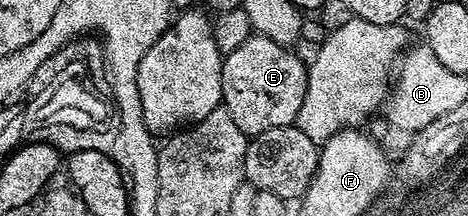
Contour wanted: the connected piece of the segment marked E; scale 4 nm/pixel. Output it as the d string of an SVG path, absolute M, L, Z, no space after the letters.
M252 35L237 47L237 51L226 54L223 58L221 71L221 91L223 92L222 108L233 115L233 123L241 127L241 131L248 138L256 137L261 131L269 131L269 127L285 127L295 124L297 115L301 111L301 103L305 99L307 90L308 66L297 54L286 45L273 43L273 39Z

